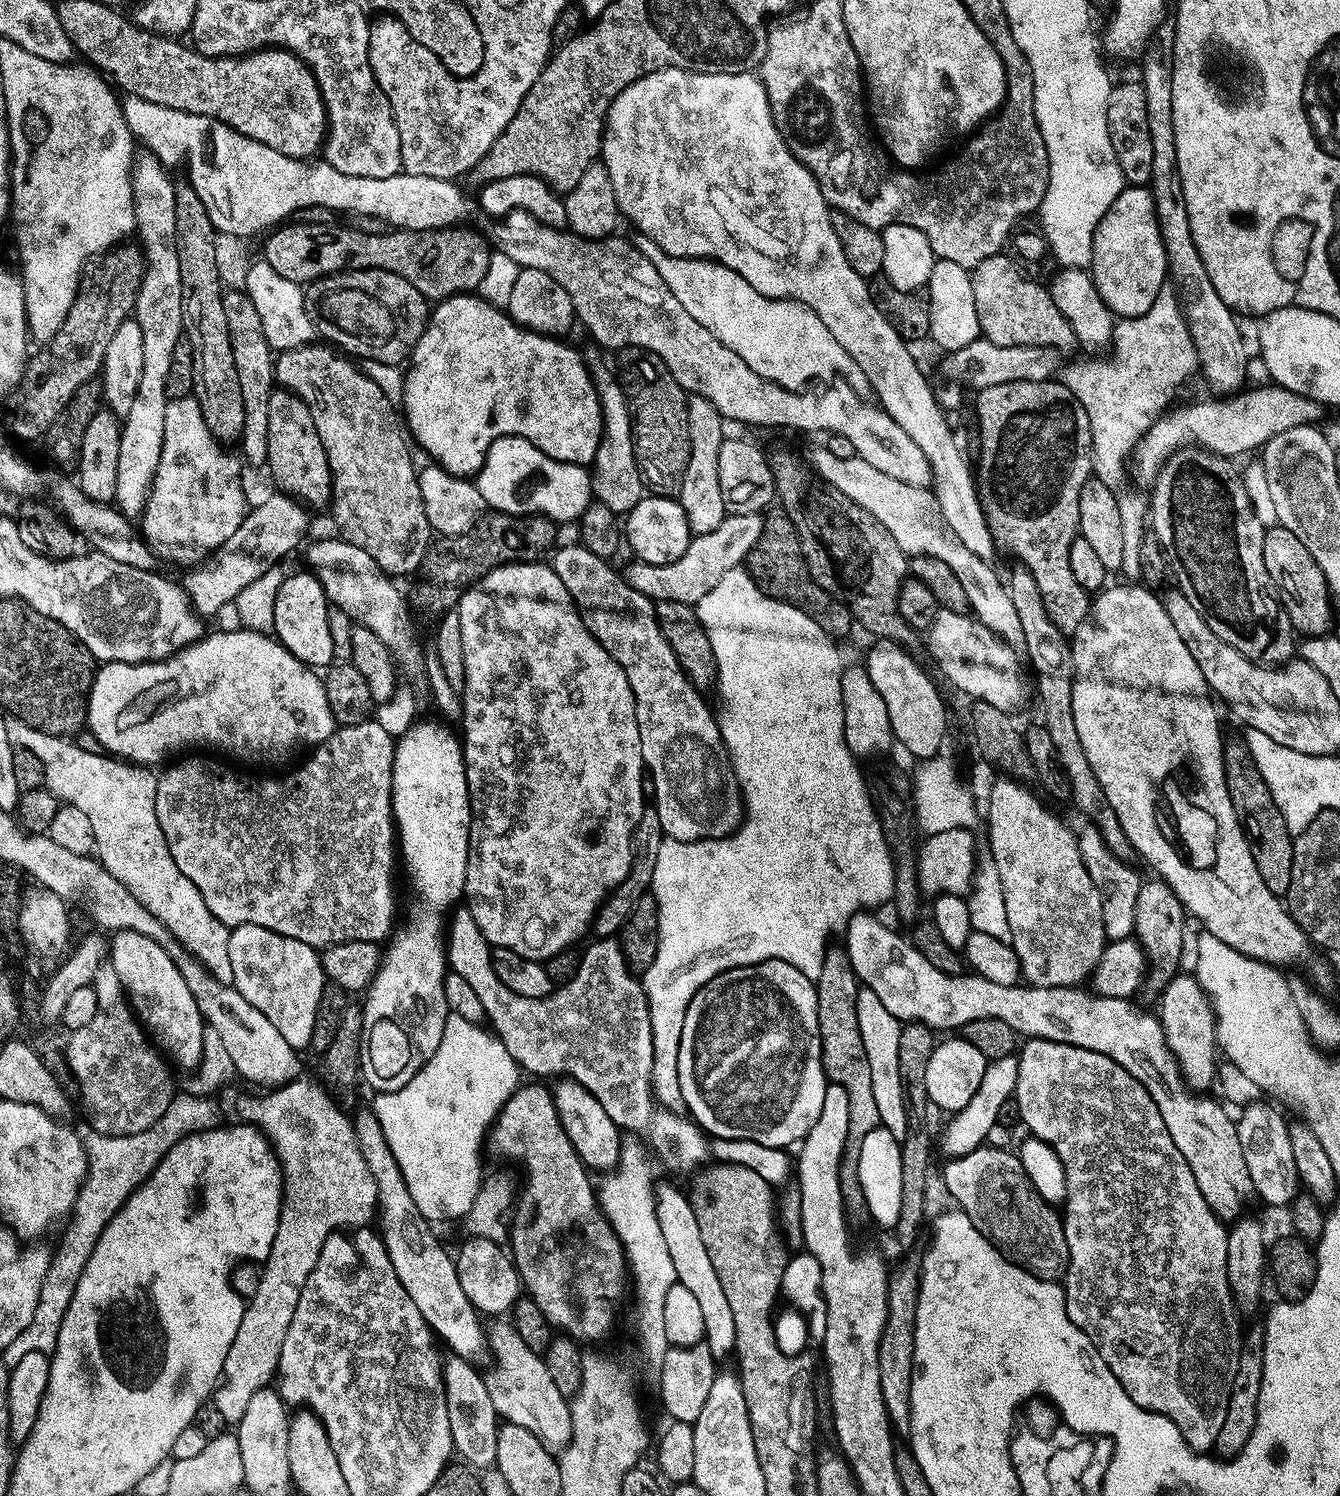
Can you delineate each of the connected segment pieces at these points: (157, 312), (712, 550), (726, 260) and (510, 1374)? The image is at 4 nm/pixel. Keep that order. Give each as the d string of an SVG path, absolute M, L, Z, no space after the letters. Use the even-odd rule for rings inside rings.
M151 154L144 156L141 161L137 161L133 169L132 184L135 187L137 233L148 269L132 316L136 323L142 326L145 357L138 393L135 394L130 414L124 418L122 424L114 501L117 511L128 520L138 517L141 519L152 498L153 484L164 449L165 424L170 403L166 394L166 383L169 381L174 353L179 344L183 343L185 335L182 275L177 250L178 188L169 176L171 173L159 159Z
M729 516L714 530L705 536L697 536L692 545L678 558L678 562L670 562L666 566L654 566L643 562L632 562L628 569L623 569L622 575L638 594L653 602L682 602L698 606L706 594L722 582L722 578L730 575L735 568L741 567L747 561L748 555L758 544L762 536L765 517L755 516Z
M671 68L665 72L655 72L638 82L634 82L634 86L627 88L608 112L608 126L604 130L602 163L610 174L610 182L614 186L614 194L618 198L621 217L627 223L629 220L636 227L635 231L639 235L650 238L650 242L654 242L659 248L666 250L666 254L670 254L674 258L714 260L730 270L734 270L742 278L746 278L746 282L750 282L750 286L754 286L754 290L758 290L758 294L771 300L792 300L796 304L804 304L810 311L822 318L822 326L826 326L826 330L830 330L830 334L834 334L834 338L844 347L846 354L850 354L850 357L858 362L866 377L869 378L879 407L886 411L898 426L902 426L903 430L906 430L906 433L918 444L919 449L929 460L935 480L934 493L941 504L941 514L944 515L950 530L957 535L957 538L961 540L967 550L970 550L971 554L976 554L978 558L985 561L995 561L998 545L992 537L991 530L988 529L988 519L983 506L980 505L980 489L977 477L974 475L973 465L971 468L967 458L960 453L960 448L956 445L956 436L952 433L951 426L948 425L946 418L948 416L944 408L941 407L937 393L932 393L927 378L920 374L920 368L916 365L911 350L908 349L911 347L896 333L891 322L880 312L880 307L872 298L872 288L869 281L858 275L850 266L850 262L846 258L846 250L842 250L842 242L836 233L833 209L822 194L820 183L789 150L787 140L778 130L776 120L772 117L772 107L768 102L764 82L759 75L743 72L729 76L723 72L687 72Z
M506 1320L495 1321L492 1328L489 1327L487 1333L487 1343L489 1351L493 1354L498 1368L490 1374L485 1375L488 1393L492 1398L494 1408L496 1408L499 1417L508 1424L518 1425L539 1439L545 1445L548 1451L562 1452L565 1451L572 1443L573 1438L573 1416L571 1403L569 1399L560 1394L560 1389L554 1383L550 1375L545 1359L530 1350L526 1342L522 1340L513 1323Z

